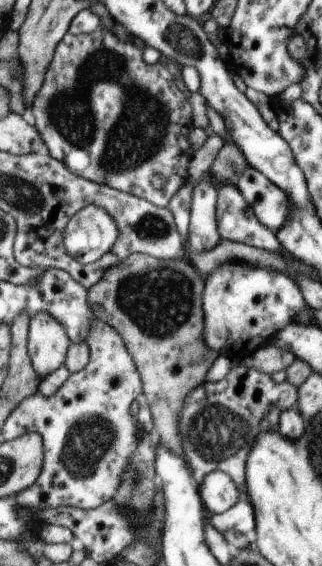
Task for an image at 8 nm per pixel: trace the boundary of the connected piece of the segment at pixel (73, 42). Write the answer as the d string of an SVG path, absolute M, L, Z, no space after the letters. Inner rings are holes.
M105 28L79 36L67 32L55 48L39 92L33 96L33 126L41 134L45 152L63 162L77 176L137 196L157 208L167 208L171 196L177 194L181 186L189 186L187 164L193 158L193 146L189 144L191 104L189 94L173 84L173 76L167 72L165 64L145 64L141 54L143 50L135 48L133 42L121 42L119 36ZM153 174L167 178L161 190L151 188L149 178Z

